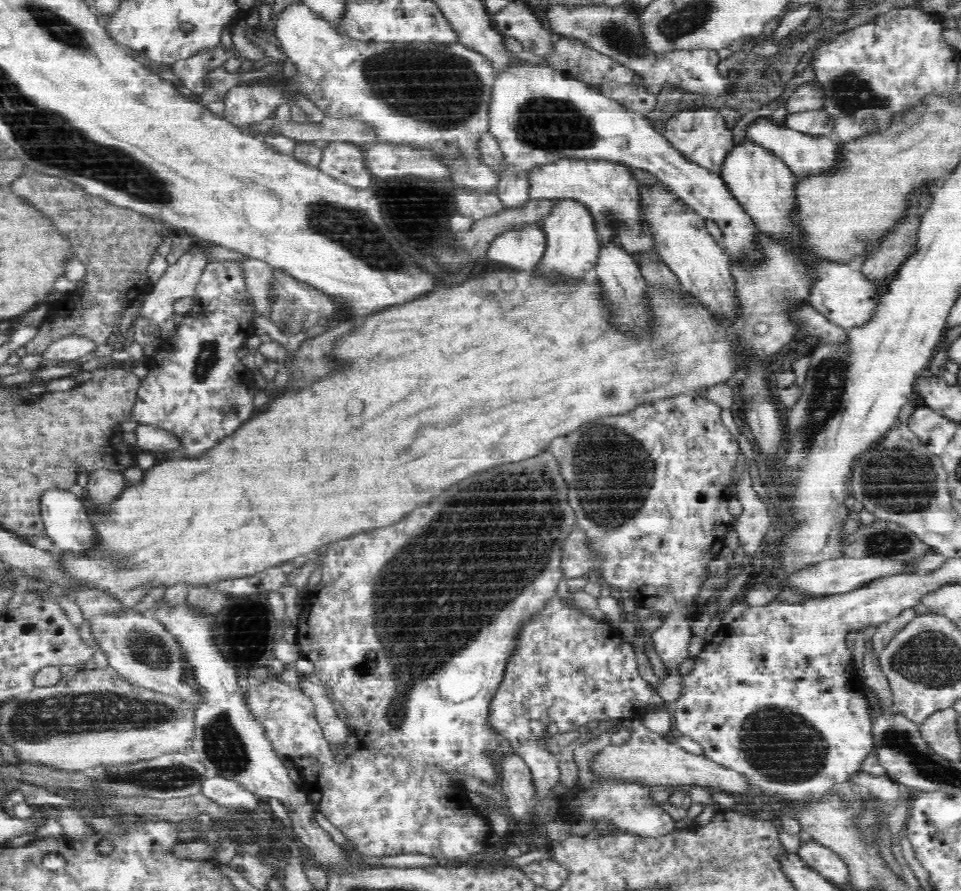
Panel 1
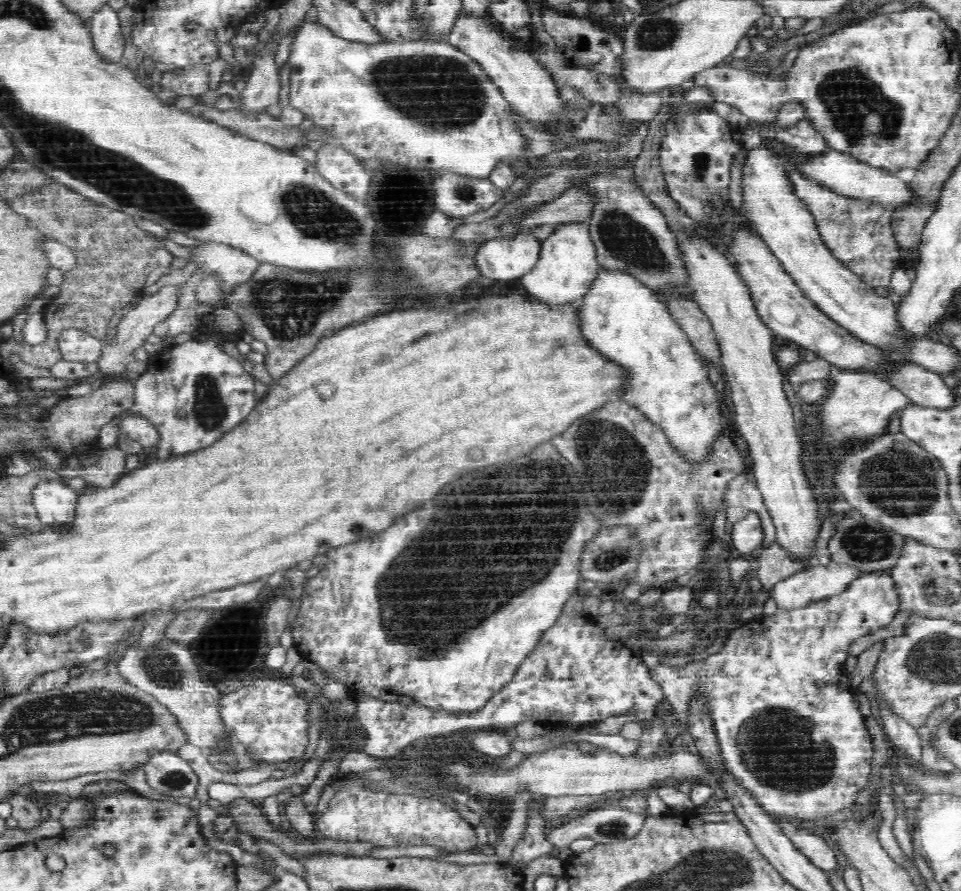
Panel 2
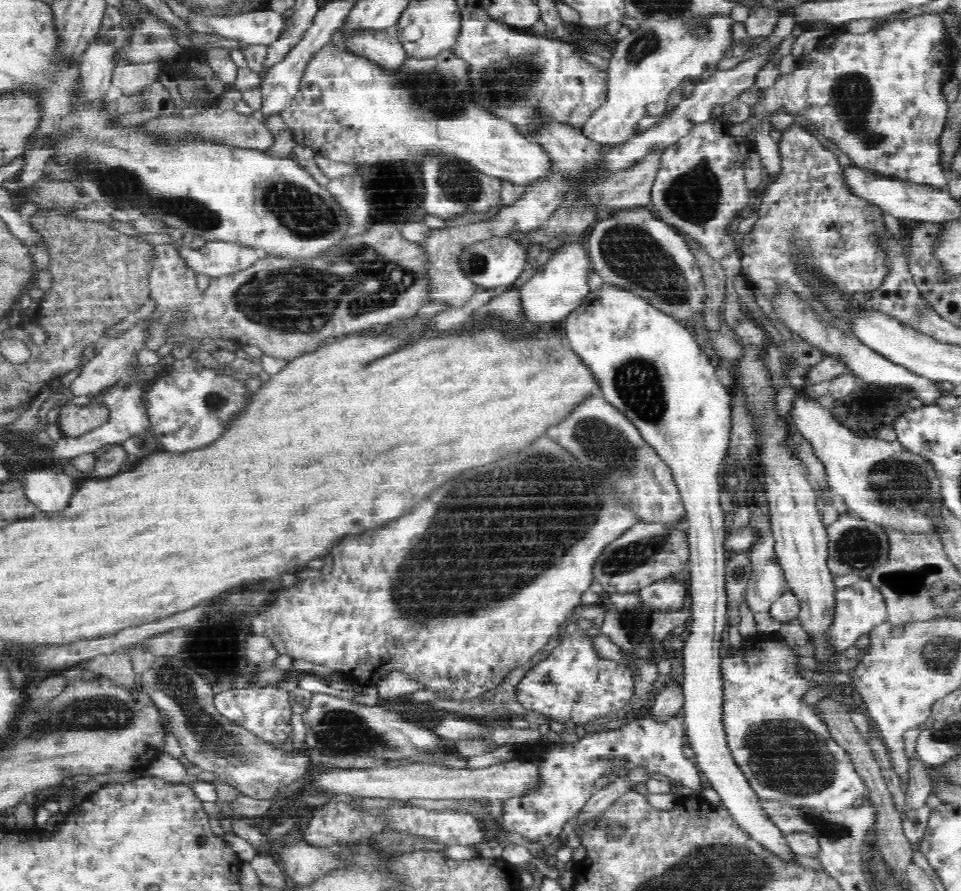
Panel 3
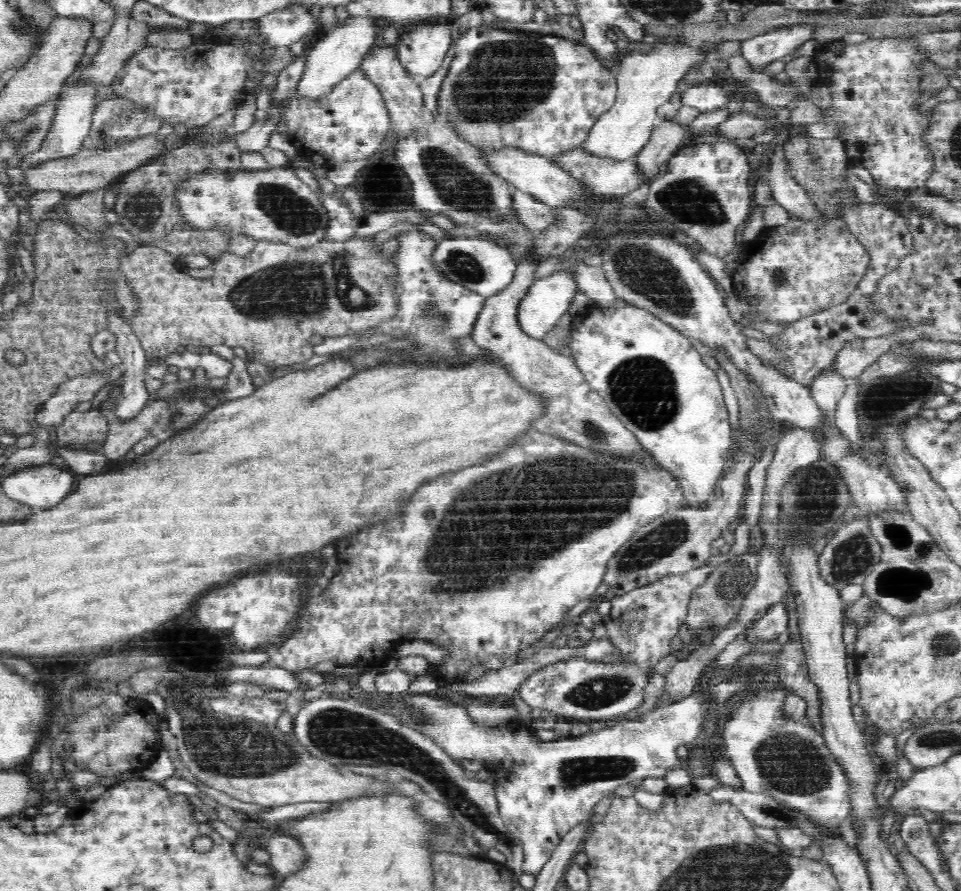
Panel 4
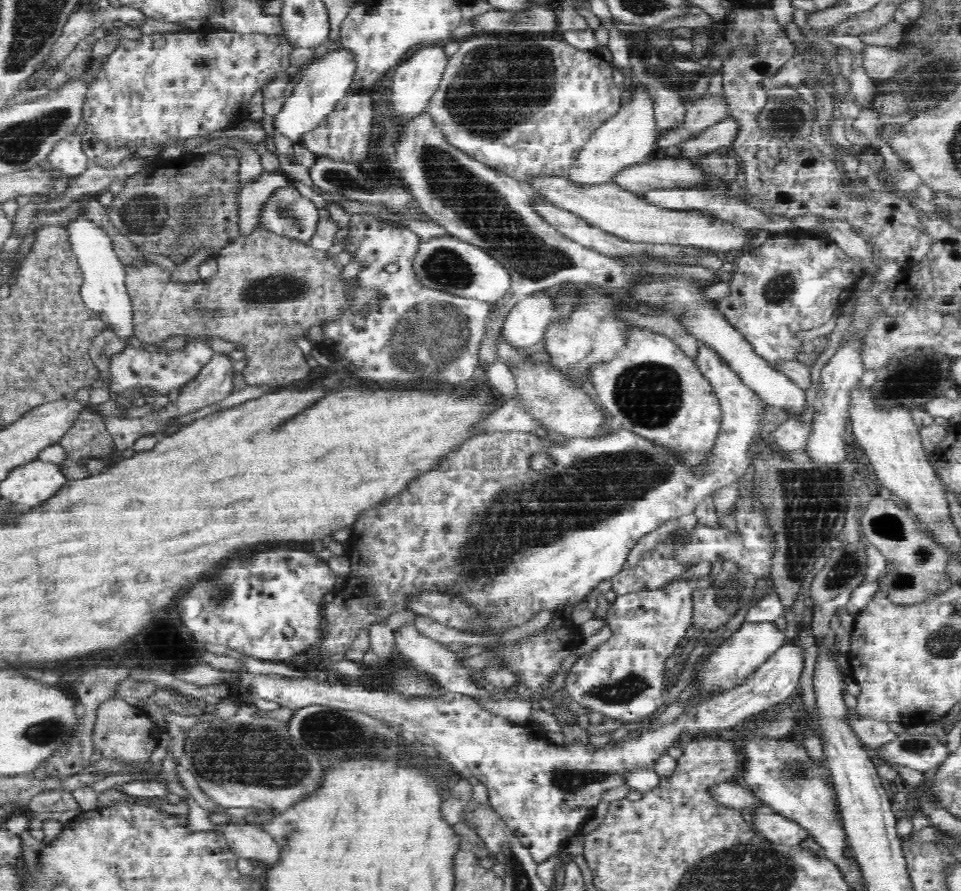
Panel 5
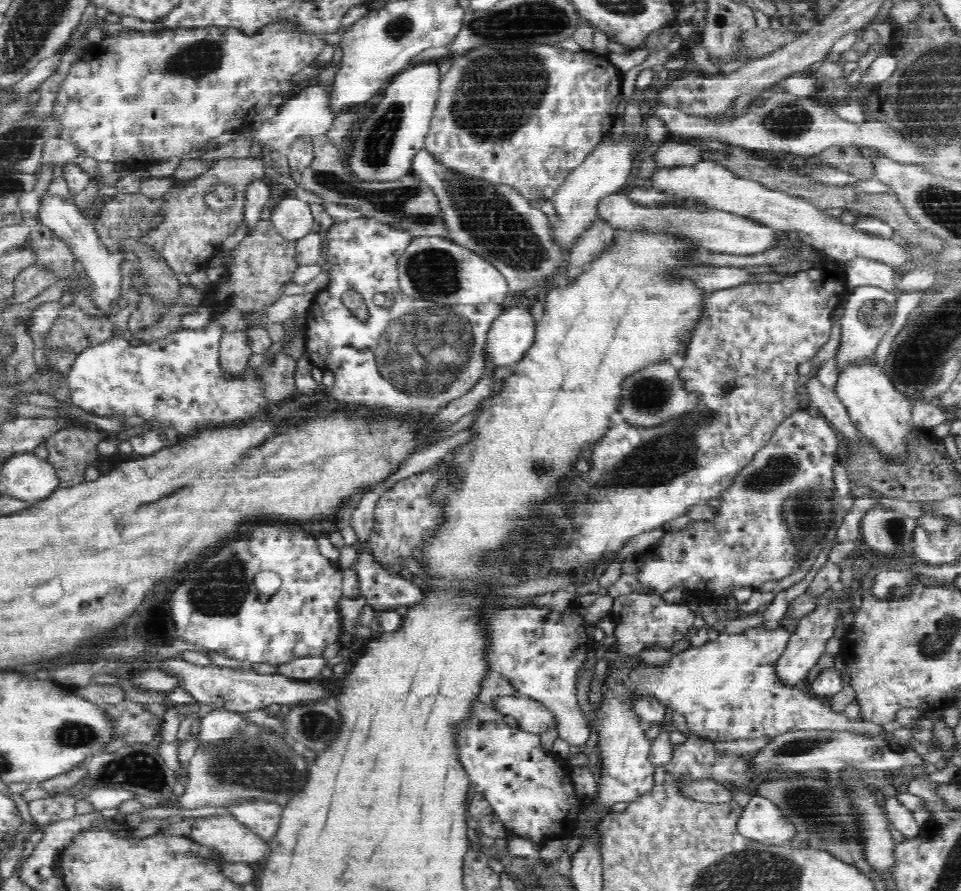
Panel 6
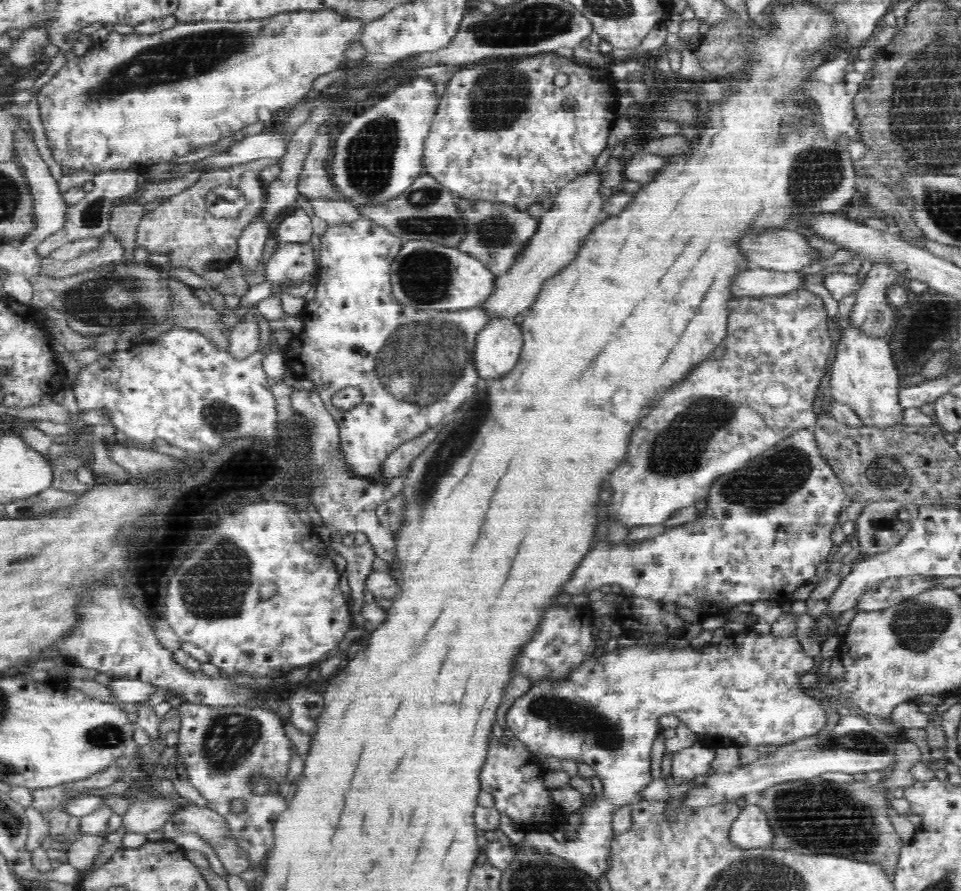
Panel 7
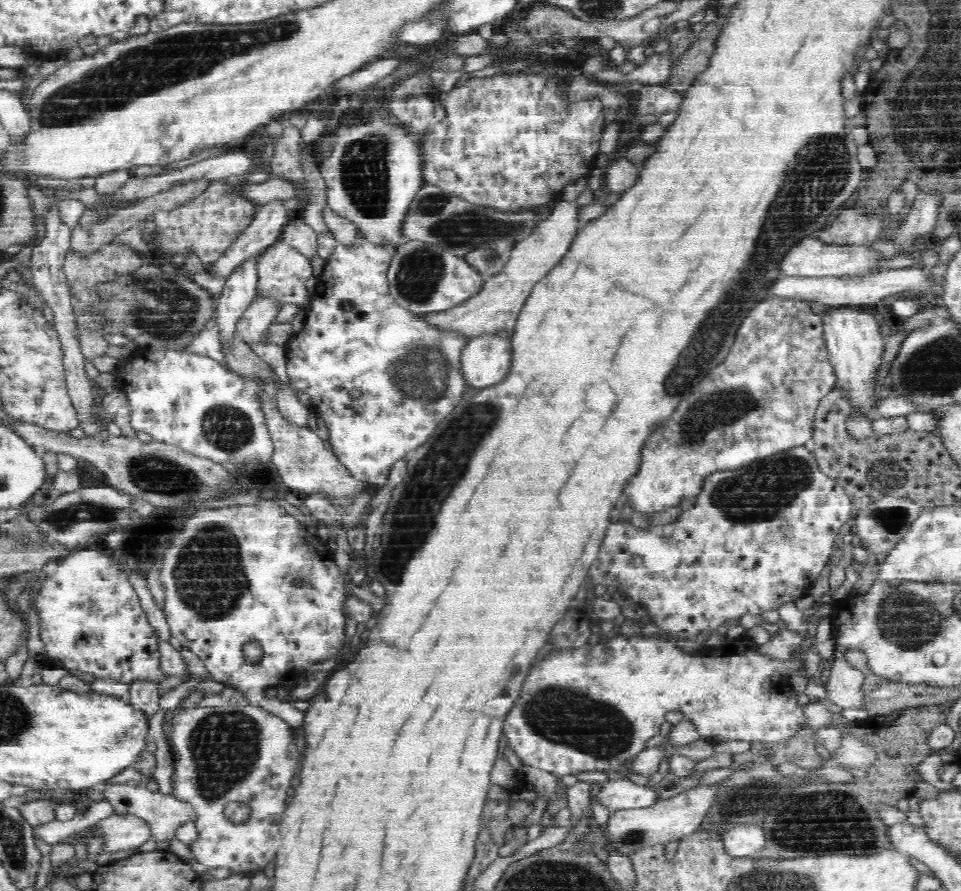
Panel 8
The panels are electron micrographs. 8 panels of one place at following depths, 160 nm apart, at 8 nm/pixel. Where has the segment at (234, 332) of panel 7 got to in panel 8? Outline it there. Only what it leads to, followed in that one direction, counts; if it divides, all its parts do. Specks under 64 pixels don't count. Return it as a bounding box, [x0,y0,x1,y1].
[235,299,278,344]

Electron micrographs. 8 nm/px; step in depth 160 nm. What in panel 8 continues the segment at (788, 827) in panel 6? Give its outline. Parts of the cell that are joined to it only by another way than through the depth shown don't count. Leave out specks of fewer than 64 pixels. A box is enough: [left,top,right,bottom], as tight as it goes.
[723,824,766,856]

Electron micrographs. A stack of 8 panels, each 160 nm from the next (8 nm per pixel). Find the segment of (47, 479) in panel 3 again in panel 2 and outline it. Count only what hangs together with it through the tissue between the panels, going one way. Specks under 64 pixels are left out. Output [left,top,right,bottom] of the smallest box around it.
[33,482,78,528]

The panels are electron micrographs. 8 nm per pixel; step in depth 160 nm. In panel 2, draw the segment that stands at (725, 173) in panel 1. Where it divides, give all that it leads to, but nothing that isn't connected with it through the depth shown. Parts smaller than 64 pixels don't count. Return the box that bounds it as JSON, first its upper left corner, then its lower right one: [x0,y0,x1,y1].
[742,145,900,344]

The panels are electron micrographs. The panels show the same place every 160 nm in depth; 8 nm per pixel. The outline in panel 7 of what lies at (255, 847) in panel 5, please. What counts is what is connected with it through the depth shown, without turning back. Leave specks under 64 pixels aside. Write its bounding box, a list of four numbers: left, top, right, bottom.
[162,805,251,874]

